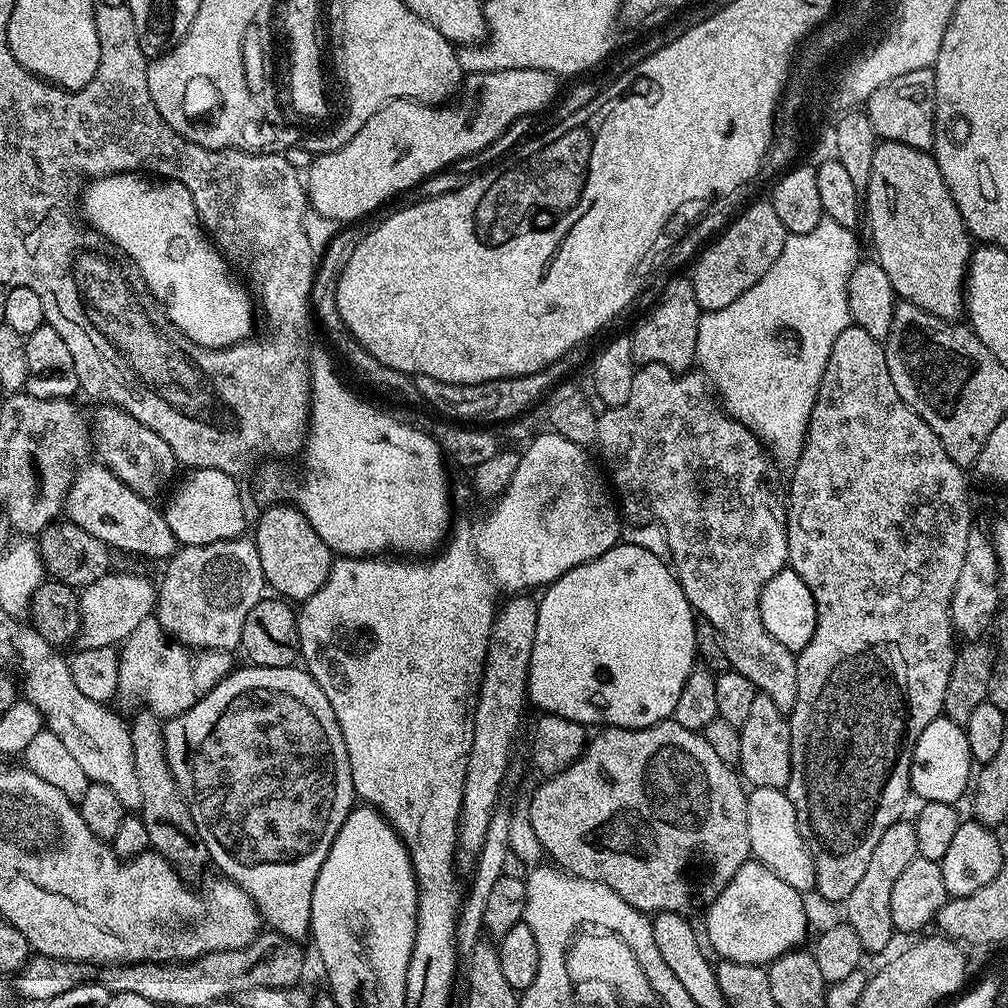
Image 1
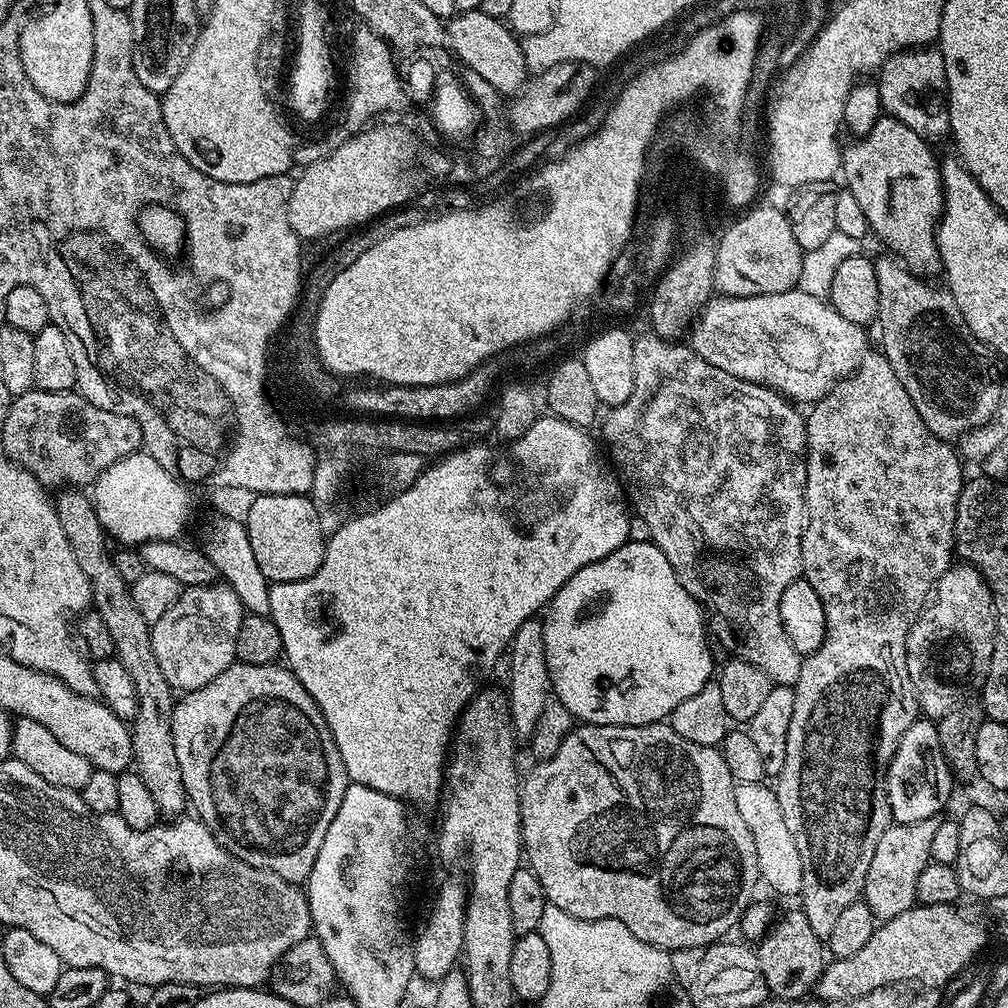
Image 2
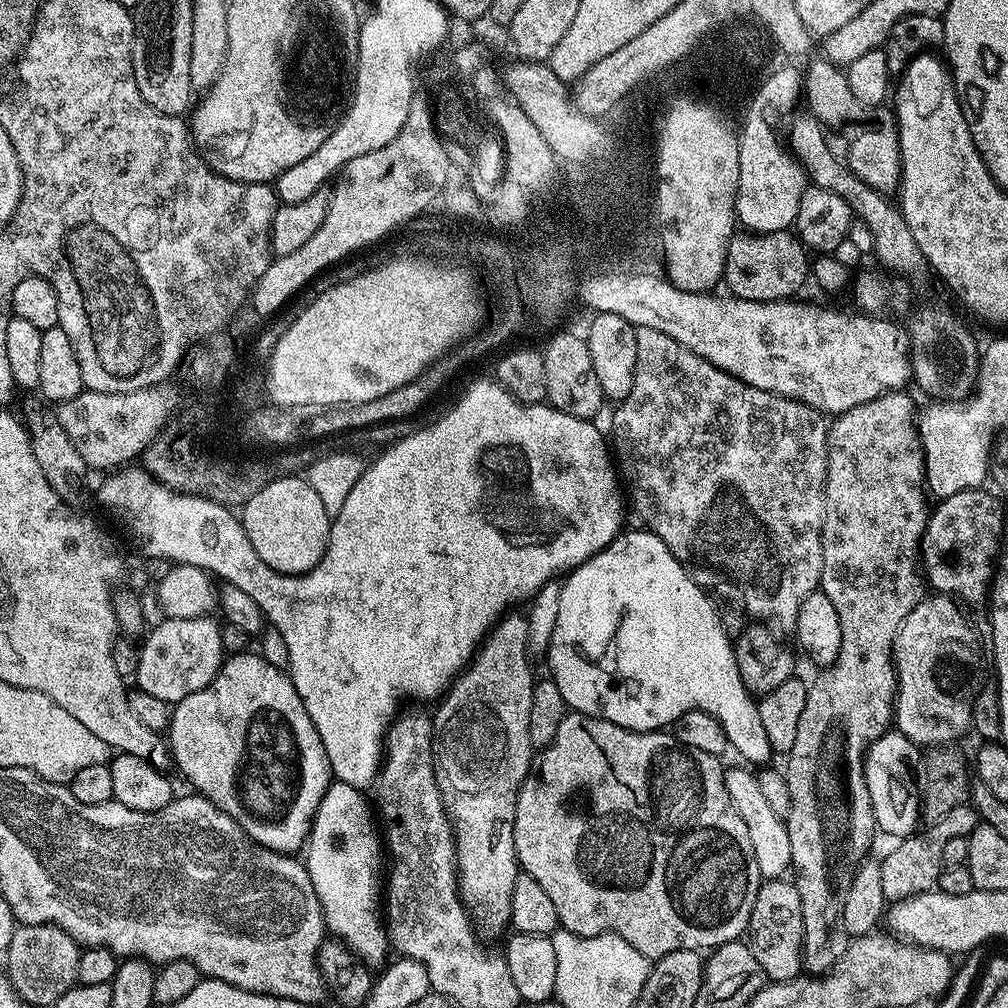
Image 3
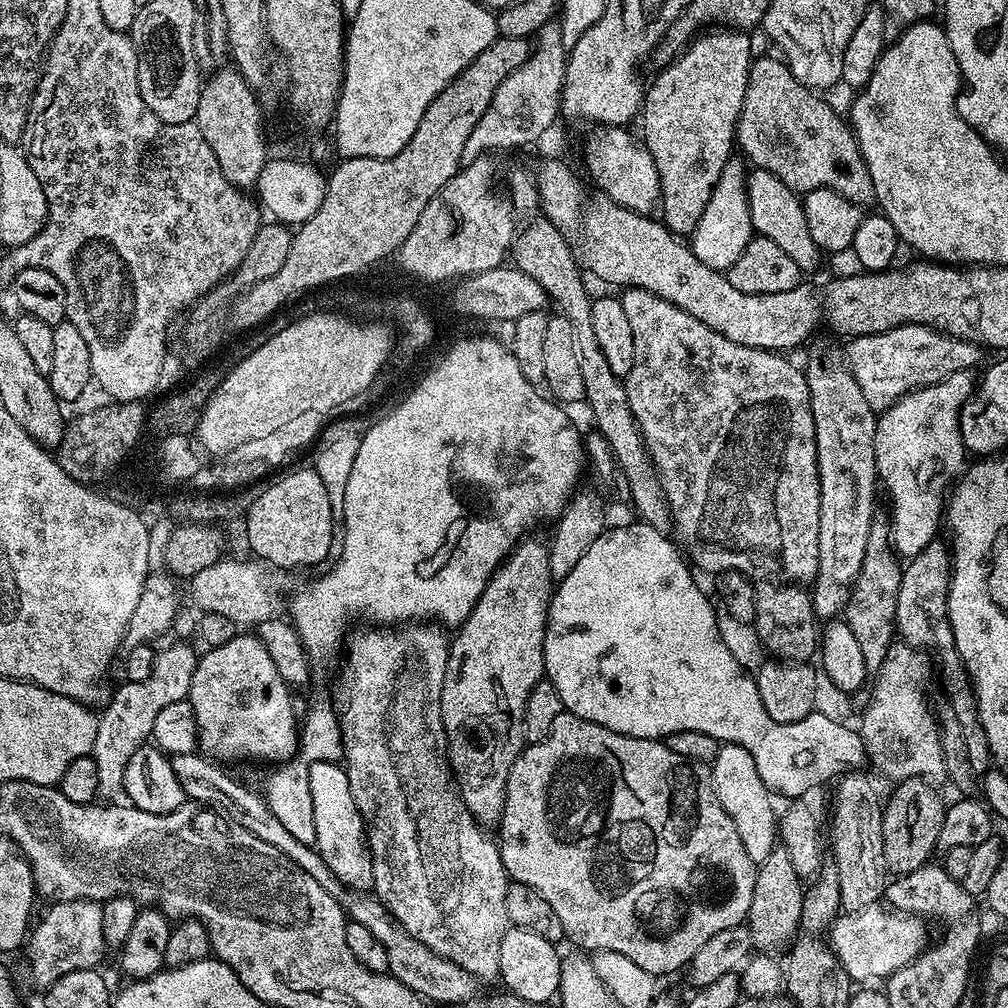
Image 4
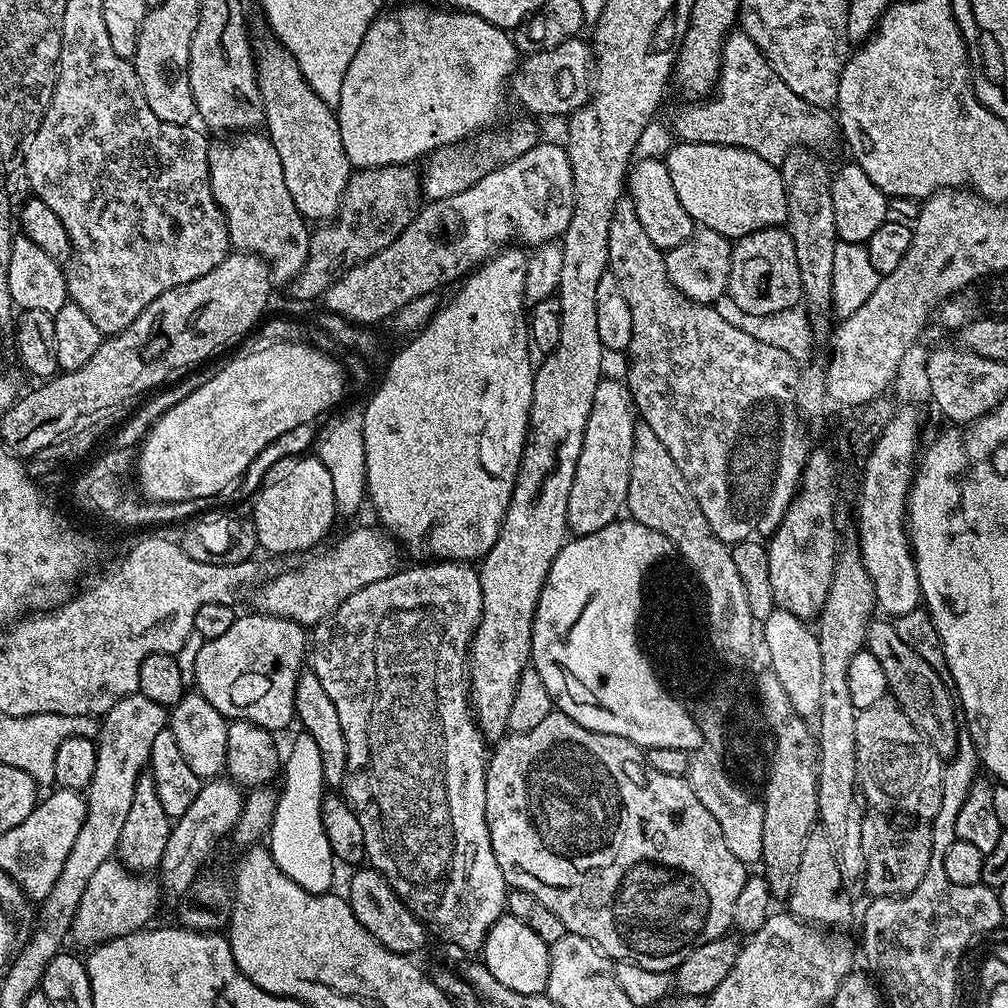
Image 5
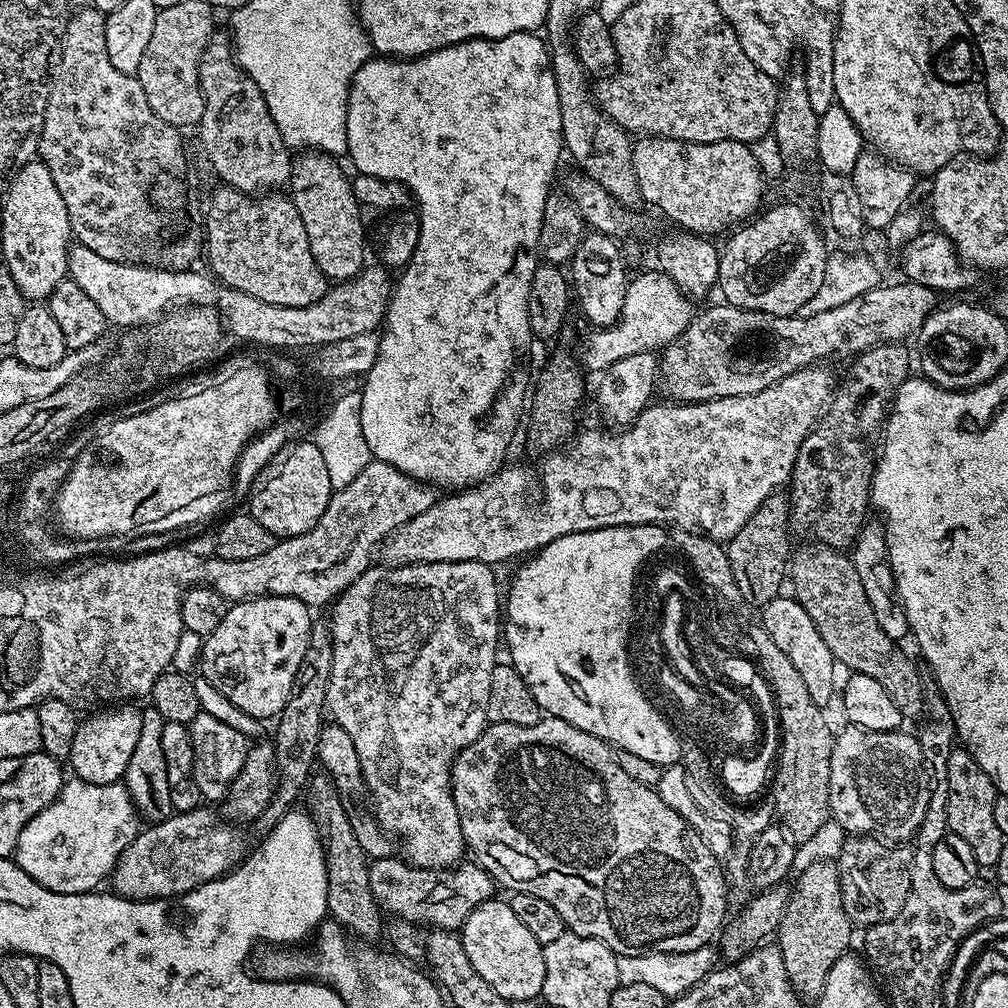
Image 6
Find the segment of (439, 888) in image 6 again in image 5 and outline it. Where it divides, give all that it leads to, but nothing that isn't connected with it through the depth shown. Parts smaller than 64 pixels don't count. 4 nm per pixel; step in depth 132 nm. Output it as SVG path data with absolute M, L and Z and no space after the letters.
M360 866L353 872L356 873L348 880L352 896L347 897L347 902L354 910L354 918L358 918L358 922L362 922L362 926L366 926L366 930L370 930L370 934L374 934L374 938L382 942L382 946L386 946L386 950L403 956L416 954L430 937L426 925L404 905L402 898L398 898L390 882L386 882L386 878L378 870L371 866Z

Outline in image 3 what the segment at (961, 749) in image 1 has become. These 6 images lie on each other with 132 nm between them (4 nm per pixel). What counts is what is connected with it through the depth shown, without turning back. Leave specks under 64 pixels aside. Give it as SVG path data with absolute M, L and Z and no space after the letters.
M889 730L883 736L879 736L869 746L868 753L864 755L864 777L866 786L870 790L877 829L882 830L883 835L885 832L888 836L896 836L895 838L907 838L913 835L917 831L916 823L921 823L922 820L922 808L918 803L914 768L908 765L908 751L910 751L908 739L895 730Z

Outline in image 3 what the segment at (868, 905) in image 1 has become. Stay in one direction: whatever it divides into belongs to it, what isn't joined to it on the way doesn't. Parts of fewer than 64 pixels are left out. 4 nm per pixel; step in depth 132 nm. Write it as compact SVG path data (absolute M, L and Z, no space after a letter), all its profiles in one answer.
M965 802L954 806L946 818L935 821L932 828L925 836L913 834L901 839L900 844L885 860L879 861L880 873L882 874L882 894L885 901L895 902L898 900L908 900L911 896L917 896L920 892L933 891L940 883L940 873L945 867L944 851L946 842L950 842L959 836L967 837L976 828L978 817L976 809L971 803Z

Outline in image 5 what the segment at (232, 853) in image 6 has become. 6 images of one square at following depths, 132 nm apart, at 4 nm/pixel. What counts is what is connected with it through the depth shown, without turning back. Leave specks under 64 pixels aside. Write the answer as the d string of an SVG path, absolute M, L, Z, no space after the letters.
M116 858L102 862L102 866L98 866L90 877L90 886L86 886L82 902L78 902L76 917L70 925L71 939L95 946L149 927L153 923L152 915L160 908L162 897L159 883L150 877L148 874L137 874Z

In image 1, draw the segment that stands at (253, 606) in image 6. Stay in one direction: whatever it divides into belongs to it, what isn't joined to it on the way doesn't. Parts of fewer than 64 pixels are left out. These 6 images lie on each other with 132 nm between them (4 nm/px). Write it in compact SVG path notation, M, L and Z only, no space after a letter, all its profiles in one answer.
M255 666L237 667L222 678L222 682L214 685L208 693L190 710L171 717L164 724L164 749L170 770L190 806L190 814L194 814L194 826L198 826L198 834L206 842L208 859L221 868L223 875L233 880L238 887L246 890L260 911L267 927L280 932L297 942L309 935L312 926L312 899L314 898L314 882L322 870L322 862L326 862L326 854L330 854L330 846L334 846L334 838L338 830L342 830L342 822L354 807L352 775L350 774L350 758L346 750L346 742L342 738L342 730L334 718L334 706L330 706L330 698L322 694L322 686L314 682L312 675L303 667L290 668L258 668Z

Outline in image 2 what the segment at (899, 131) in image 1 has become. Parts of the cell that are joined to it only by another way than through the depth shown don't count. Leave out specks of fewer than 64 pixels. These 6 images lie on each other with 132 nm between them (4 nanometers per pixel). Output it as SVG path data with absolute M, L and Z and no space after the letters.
M921 46L894 53L878 69L878 83L880 106L887 115L898 118L898 122L910 126L914 134L929 142L936 142L939 136L949 135L946 62L939 47Z

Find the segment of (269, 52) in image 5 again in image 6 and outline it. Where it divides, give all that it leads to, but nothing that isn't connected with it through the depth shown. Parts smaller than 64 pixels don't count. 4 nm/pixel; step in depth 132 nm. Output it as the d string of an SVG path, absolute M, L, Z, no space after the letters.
M305 151L295 157L292 165L290 181L290 199L298 210L298 218L302 218L302 226L306 226L306 238L310 238L310 254L314 254L314 262L318 266L321 276L330 282L353 280L364 271L364 224L360 221L362 206L352 193L352 181L349 173L340 169L339 159L325 156L323 152Z

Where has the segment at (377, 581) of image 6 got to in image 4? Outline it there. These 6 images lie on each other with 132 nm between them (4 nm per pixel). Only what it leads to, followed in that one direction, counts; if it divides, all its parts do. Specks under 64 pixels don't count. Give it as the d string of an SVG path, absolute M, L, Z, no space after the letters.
M404 622L399 626L372 626L369 632L356 632L347 637L346 652L348 657L344 660L344 669L340 672L340 693L334 699L334 706L340 717L340 731L344 733L343 767L348 774L350 782L350 794L354 794L354 806L364 819L364 829L368 831L368 849L372 851L372 869L374 878L372 888L377 899L384 904L389 914L393 916L406 930L429 947L434 954L444 956L458 967L469 971L480 982L496 980L500 975L498 966L498 950L502 950L502 938L508 933L509 923L506 914L506 890L510 883L510 877L504 868L500 857L500 850L495 839L483 836L481 825L470 814L470 810L456 812L456 804L452 800L452 794L448 790L451 780L446 780L445 766L448 765L446 753L438 744L442 744L442 682L446 682L446 662L448 661L449 637L444 637L445 629L432 622Z

